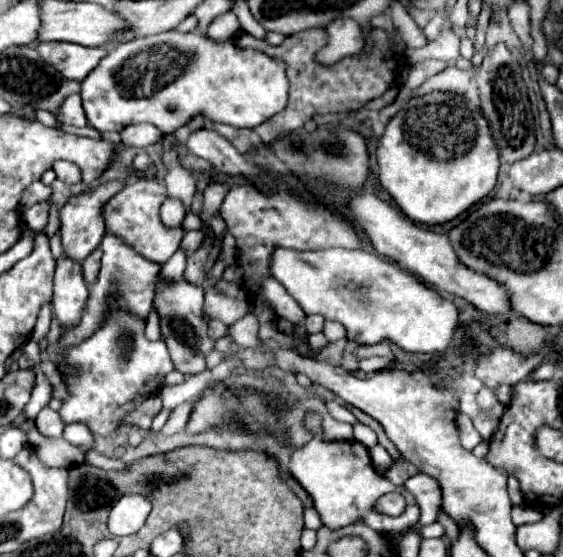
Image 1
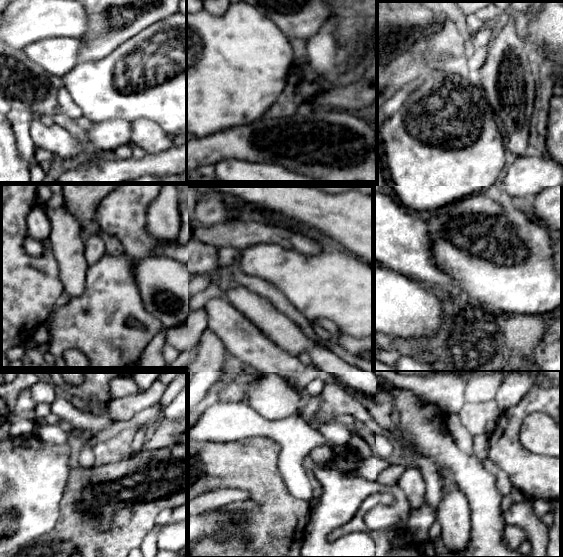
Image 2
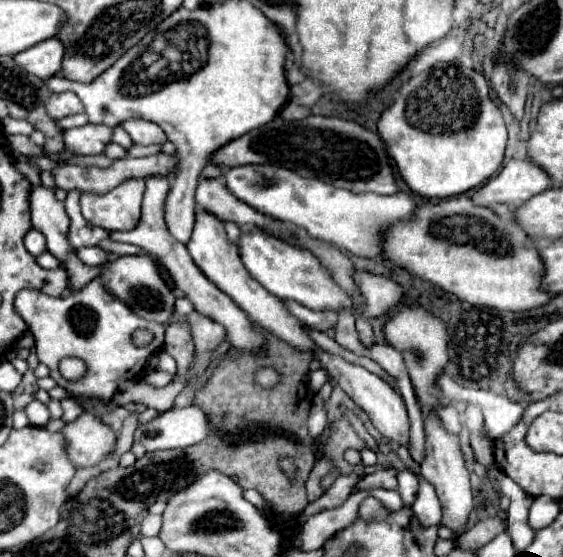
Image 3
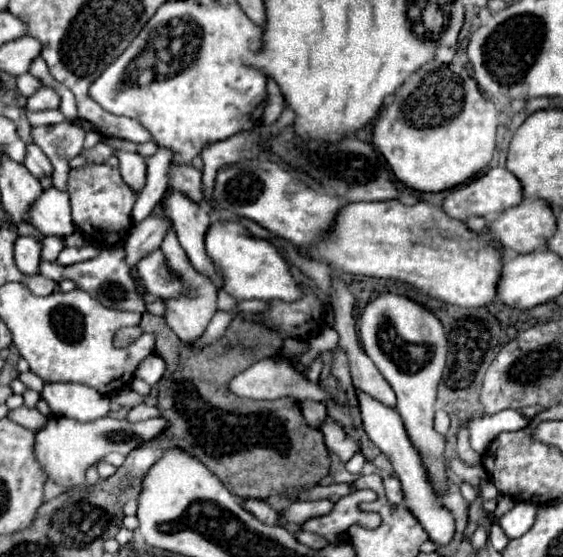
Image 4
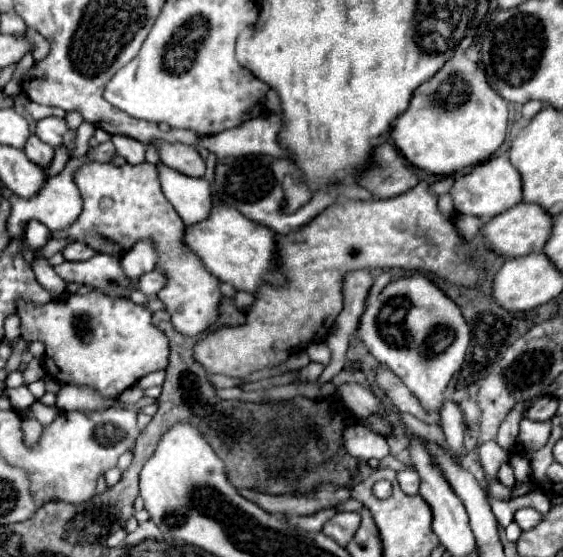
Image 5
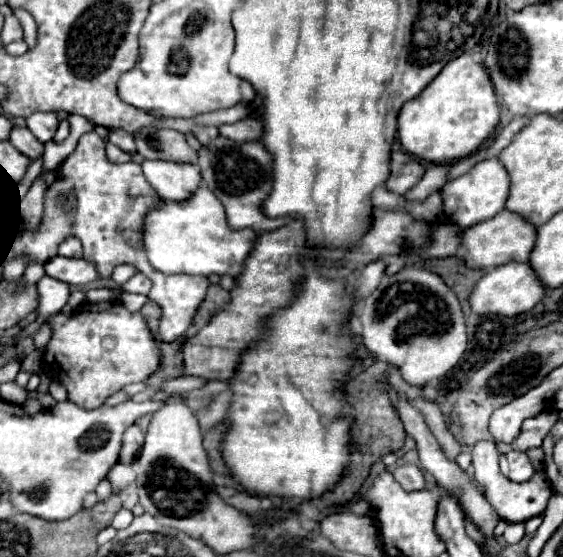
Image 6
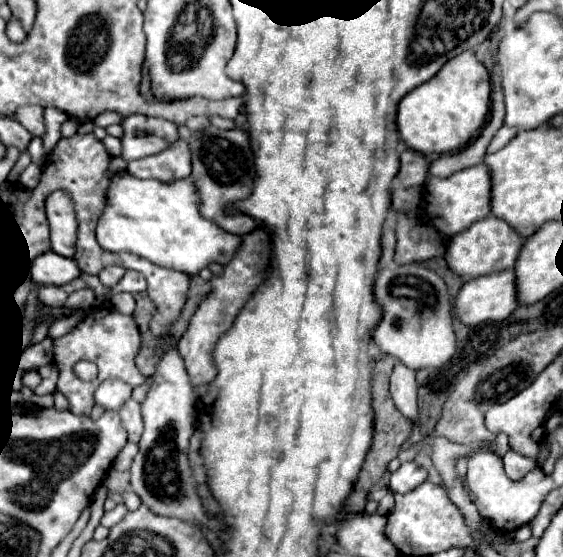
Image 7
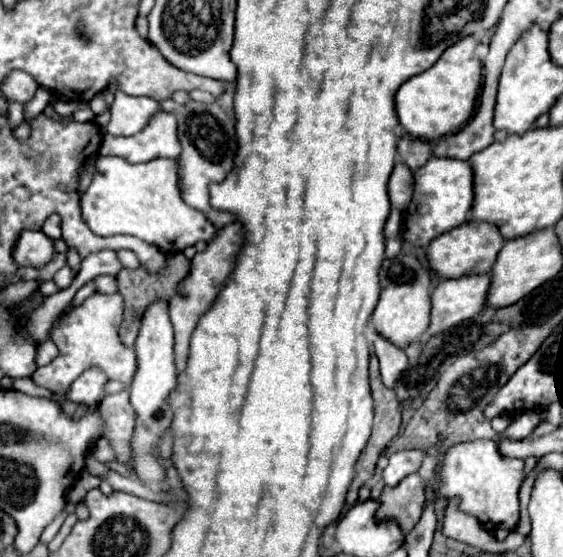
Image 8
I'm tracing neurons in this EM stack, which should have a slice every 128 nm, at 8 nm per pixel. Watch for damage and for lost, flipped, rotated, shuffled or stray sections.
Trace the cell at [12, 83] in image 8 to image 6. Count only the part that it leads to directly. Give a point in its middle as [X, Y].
[44, 125]

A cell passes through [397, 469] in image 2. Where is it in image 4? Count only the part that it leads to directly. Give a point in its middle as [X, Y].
[336, 492]

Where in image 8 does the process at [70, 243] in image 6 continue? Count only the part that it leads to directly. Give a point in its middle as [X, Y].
[52, 227]

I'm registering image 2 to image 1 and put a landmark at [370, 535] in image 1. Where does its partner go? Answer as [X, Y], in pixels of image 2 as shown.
[372, 533]

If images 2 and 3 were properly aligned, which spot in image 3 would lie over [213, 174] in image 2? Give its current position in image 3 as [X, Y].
[214, 181]

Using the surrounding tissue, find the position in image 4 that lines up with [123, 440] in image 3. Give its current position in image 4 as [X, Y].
[108, 441]

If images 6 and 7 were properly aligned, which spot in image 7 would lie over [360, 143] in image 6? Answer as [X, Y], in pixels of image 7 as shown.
[360, 143]

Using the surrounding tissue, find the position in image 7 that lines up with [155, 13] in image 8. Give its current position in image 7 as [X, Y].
[156, 28]

